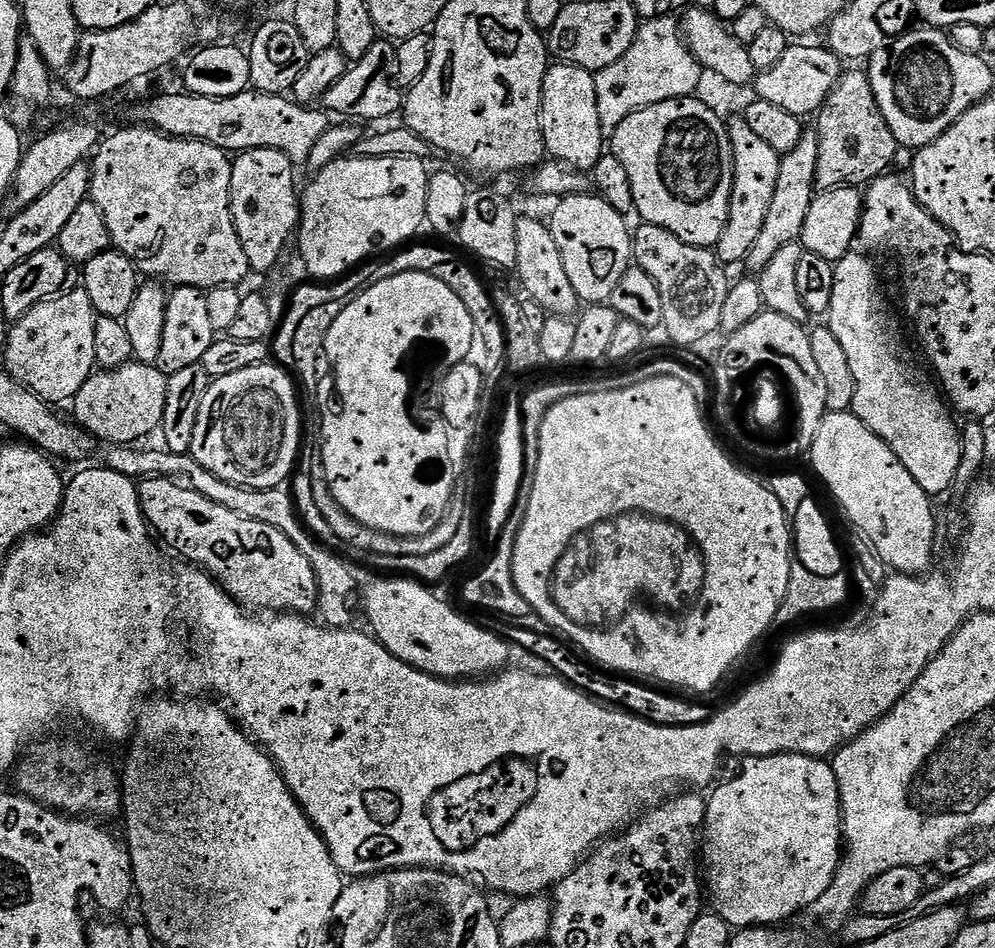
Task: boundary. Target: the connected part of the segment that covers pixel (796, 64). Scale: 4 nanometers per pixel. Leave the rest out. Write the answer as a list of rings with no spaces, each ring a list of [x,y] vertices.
[[[796,42],[788,47],[786,54],[782,54],[782,62],[757,75],[754,81],[755,95],[773,106],[782,106],[782,110],[790,110],[790,114],[808,118],[811,112],[812,115],[819,113],[841,75],[842,61],[831,48],[811,48],[808,42]]]

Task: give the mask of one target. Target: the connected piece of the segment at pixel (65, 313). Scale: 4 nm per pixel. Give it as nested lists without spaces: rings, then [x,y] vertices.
[[[76,286],[73,292],[65,290],[58,296],[51,296],[48,300],[38,302],[38,306],[34,306],[21,320],[15,321],[9,327],[8,341],[2,346],[3,367],[18,383],[26,386],[49,405],[60,406],[56,404],[62,403],[63,400],[72,402],[97,367],[94,350],[96,317],[96,311],[90,302],[90,294],[86,294],[82,286]]]

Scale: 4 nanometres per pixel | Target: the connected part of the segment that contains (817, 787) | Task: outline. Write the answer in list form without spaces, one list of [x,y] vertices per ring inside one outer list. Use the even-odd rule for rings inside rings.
[[[789,752],[783,756],[750,756],[743,761],[740,776],[728,780],[725,784],[717,783],[711,789],[704,810],[704,826],[702,829],[702,872],[706,877],[706,892],[712,895],[711,907],[733,929],[754,928],[757,926],[780,926],[783,920],[799,914],[803,908],[811,909],[826,894],[830,882],[836,876],[836,867],[842,855],[842,833],[840,830],[840,795],[838,782],[827,759],[819,756],[799,756]]]

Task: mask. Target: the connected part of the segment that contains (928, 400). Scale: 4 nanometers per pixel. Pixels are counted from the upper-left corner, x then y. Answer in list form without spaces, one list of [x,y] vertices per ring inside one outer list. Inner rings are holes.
[[[859,251],[848,252],[835,261],[834,298],[830,298],[826,313],[826,327],[834,330],[834,338],[838,338],[854,373],[854,402],[850,411],[894,450],[914,482],[929,497],[937,498],[955,485],[958,462],[962,462],[961,429],[958,424],[956,428],[953,413],[929,373],[912,361],[904,345],[904,332],[880,289],[873,257]]]

